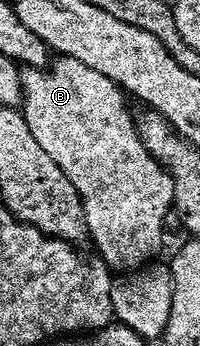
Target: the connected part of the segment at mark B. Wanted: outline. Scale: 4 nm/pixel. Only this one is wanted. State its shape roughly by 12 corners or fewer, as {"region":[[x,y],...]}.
{"region":[[63,56],[23,115],[117,274],[160,257],[173,180],[127,93]]}

